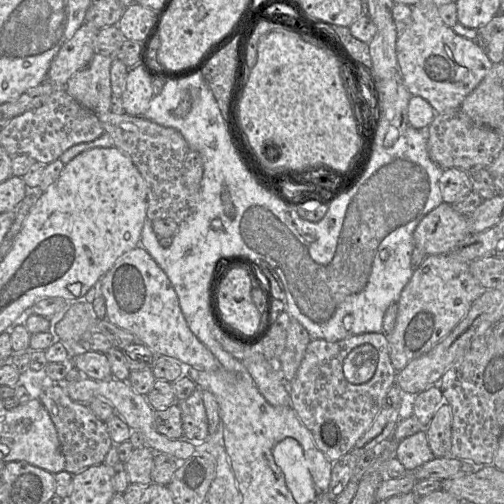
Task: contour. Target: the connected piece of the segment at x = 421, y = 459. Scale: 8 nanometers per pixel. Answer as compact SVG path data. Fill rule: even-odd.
M419 431L398 443L396 459L408 471L413 471L434 458L425 431Z

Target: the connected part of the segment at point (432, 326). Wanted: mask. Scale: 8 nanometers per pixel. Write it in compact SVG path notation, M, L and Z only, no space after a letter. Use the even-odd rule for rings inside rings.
M427 255L401 292L397 302L396 324L391 333L386 334L389 343L390 360L398 372L404 369L413 359L427 353L444 339L464 318L471 304L485 290L471 274L469 262L461 261L451 255Z

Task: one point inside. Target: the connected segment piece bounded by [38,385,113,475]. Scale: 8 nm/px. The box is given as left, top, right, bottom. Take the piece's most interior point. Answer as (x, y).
(85, 440)

